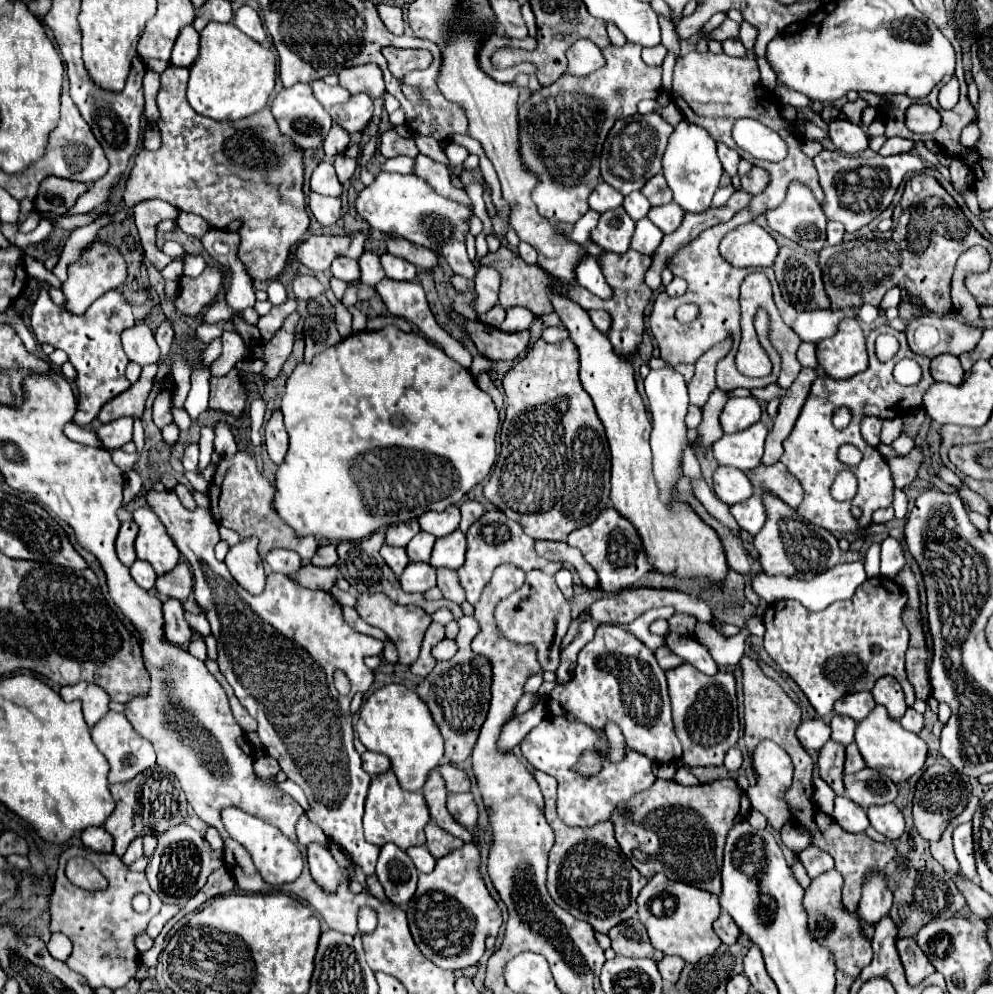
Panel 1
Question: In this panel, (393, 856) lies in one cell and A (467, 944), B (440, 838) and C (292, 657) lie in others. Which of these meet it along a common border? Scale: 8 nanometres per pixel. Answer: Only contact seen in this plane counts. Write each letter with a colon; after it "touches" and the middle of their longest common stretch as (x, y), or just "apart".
A: touches (415, 888)
B: apart
C: touches (376, 861)

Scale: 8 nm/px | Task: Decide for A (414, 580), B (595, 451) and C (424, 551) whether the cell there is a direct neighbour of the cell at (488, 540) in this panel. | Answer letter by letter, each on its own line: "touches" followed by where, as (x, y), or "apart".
A: apart
B: touches (517, 522)
C: apart

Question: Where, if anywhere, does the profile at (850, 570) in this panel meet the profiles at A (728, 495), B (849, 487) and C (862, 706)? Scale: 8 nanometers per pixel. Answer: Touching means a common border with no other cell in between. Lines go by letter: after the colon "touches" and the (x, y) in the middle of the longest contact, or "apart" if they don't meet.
A: apart
B: apart
C: apart

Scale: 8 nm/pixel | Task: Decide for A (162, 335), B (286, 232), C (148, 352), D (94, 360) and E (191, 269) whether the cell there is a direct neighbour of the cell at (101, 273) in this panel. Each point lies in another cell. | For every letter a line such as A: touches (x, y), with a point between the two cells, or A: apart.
A: apart
B: touches (76, 260)
C: apart
D: touches (92, 302)
E: apart

